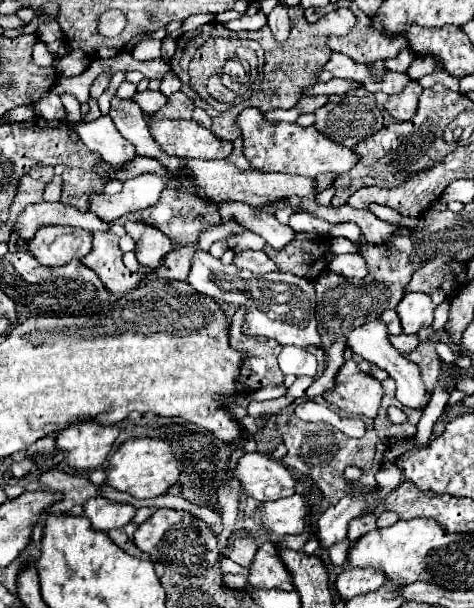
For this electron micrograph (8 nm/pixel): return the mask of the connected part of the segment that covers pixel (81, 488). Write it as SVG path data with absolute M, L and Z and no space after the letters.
M50 470L50 472L44 472L40 476L40 484L46 484L50 486L52 490L58 490L64 494L64 500L54 504L50 510L54 514L58 512L68 512L72 506L80 504L84 506L86 500L94 498L94 496L102 496L100 492L100 486L92 484L88 476L78 476L78 474L66 474L66 472L60 472L60 470Z

